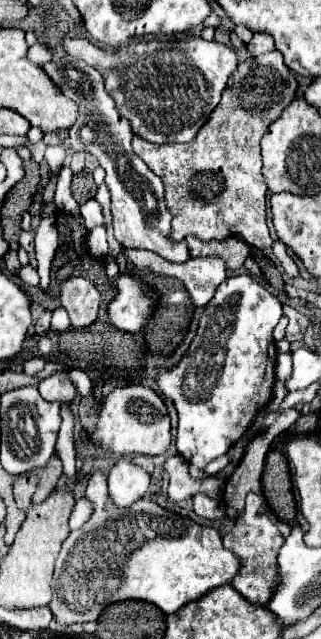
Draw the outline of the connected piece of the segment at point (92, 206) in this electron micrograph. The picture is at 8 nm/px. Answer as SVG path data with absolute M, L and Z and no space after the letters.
M94 199L88 201L86 205L82 205L80 207L80 213L82 213L88 229L90 227L96 227L96 225L102 225L102 211L100 211L100 205Z

